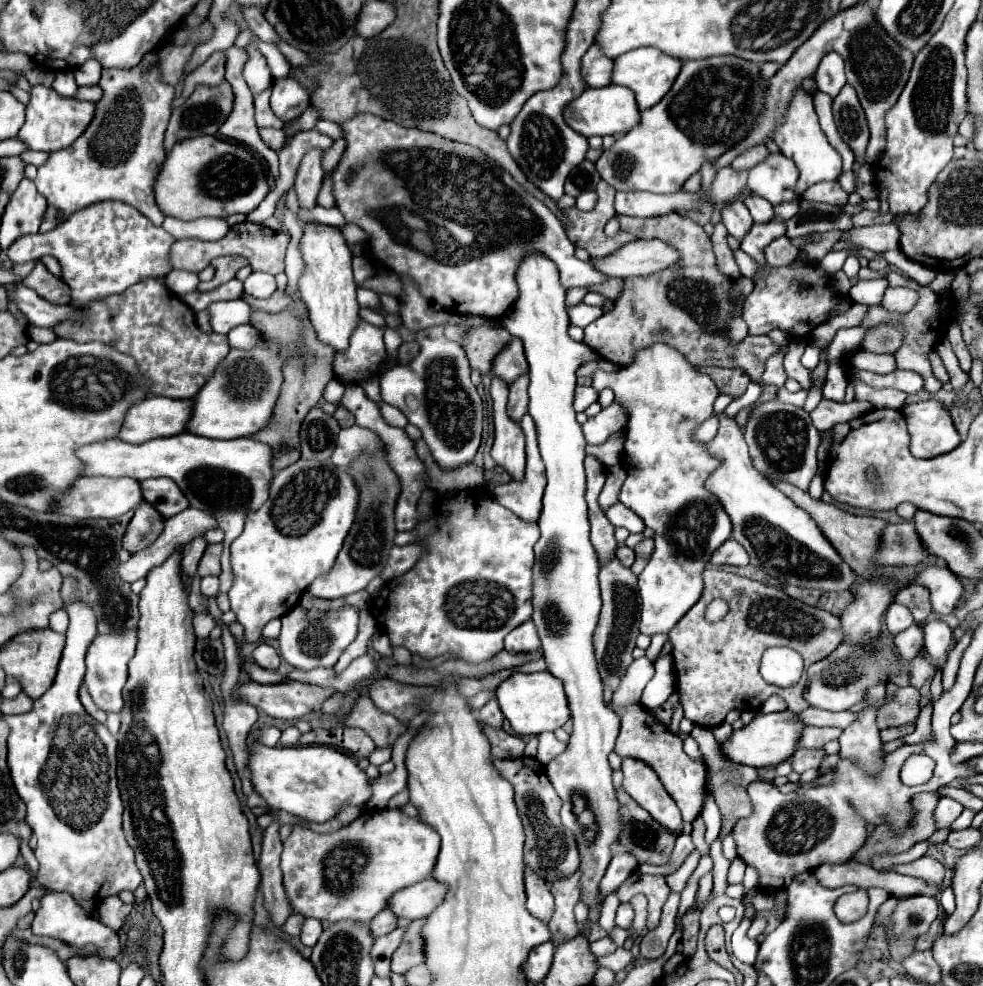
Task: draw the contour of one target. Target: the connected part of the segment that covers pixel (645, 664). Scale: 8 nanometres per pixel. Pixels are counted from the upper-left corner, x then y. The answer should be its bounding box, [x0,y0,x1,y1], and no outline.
[612,658,654,706]

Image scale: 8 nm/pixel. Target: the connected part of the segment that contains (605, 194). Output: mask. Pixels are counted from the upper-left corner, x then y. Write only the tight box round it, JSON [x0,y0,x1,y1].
[562,182,638,258]

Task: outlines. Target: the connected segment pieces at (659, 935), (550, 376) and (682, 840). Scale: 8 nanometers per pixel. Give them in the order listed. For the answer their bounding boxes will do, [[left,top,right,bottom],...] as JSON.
[[640,892,680,958],[502,254,620,908],[638,834,694,876]]

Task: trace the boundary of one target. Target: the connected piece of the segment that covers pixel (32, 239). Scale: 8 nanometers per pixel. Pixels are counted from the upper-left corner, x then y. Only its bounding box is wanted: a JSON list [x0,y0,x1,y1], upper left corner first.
[8,202,174,304]

